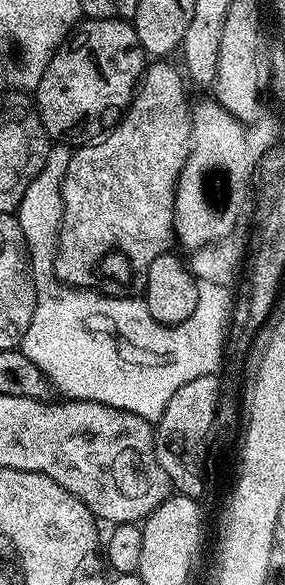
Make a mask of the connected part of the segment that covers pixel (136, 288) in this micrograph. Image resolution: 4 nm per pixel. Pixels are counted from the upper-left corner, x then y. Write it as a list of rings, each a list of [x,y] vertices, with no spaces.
[[[151,62],[146,65],[141,77],[141,83],[131,98],[131,103],[121,119],[104,135],[94,142],[88,142],[76,147],[71,153],[69,170],[65,170],[63,179],[63,221],[59,227],[57,247],[54,249],[55,273],[62,284],[70,288],[85,288],[93,292],[101,292],[104,296],[134,296],[138,297],[147,287],[149,266],[157,258],[161,258],[173,244],[175,235],[175,191],[179,185],[179,175],[185,166],[185,158],[191,149],[191,114],[192,105],[187,105],[187,88],[185,76],[178,67],[167,64],[171,62]]]

